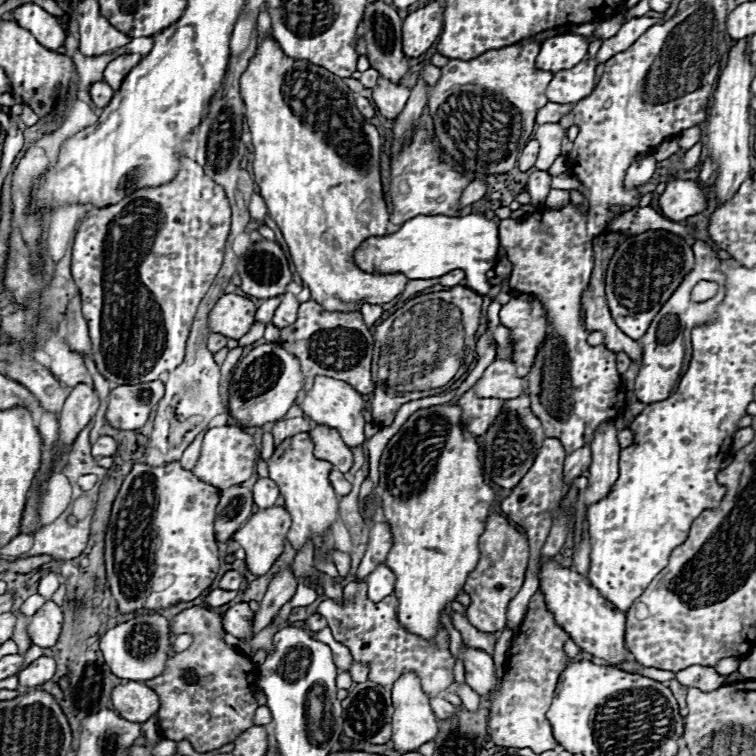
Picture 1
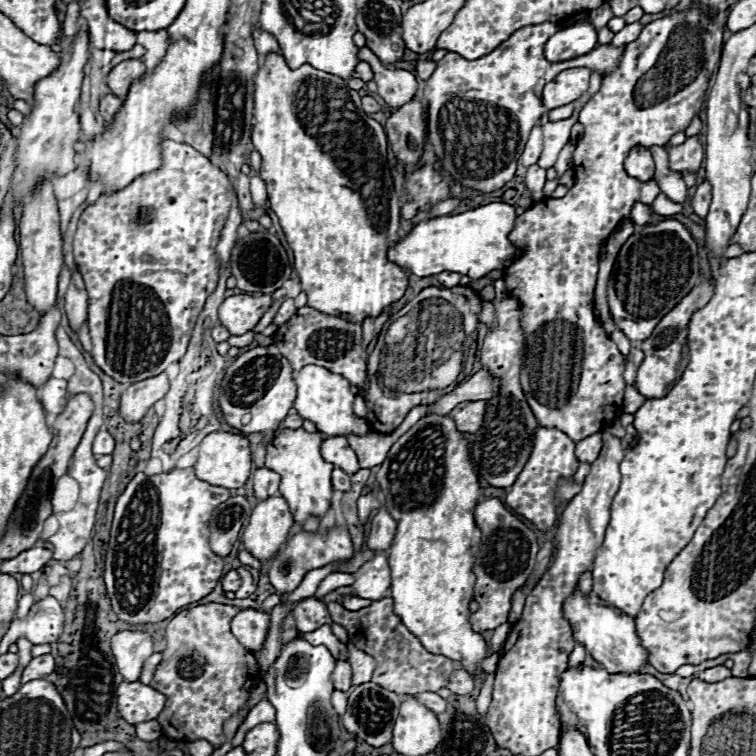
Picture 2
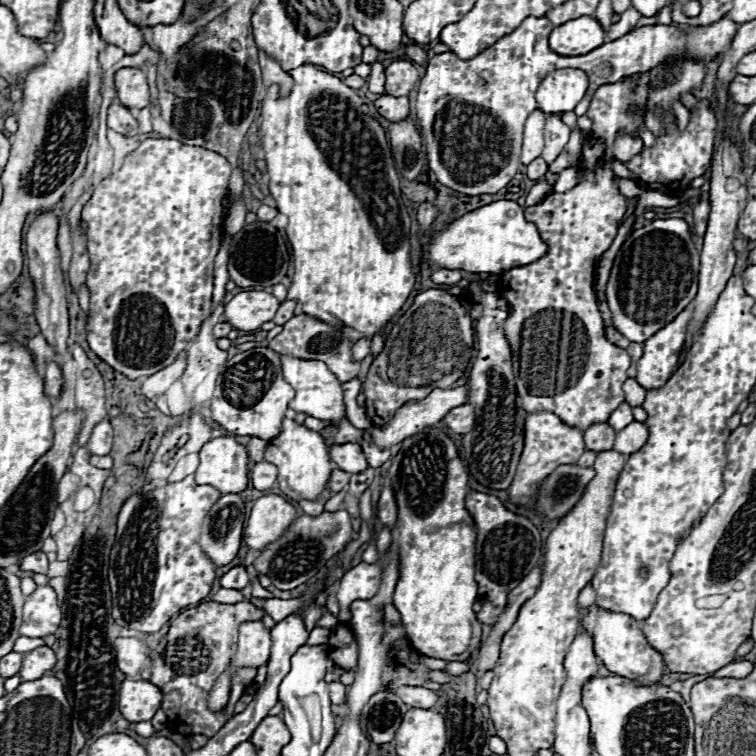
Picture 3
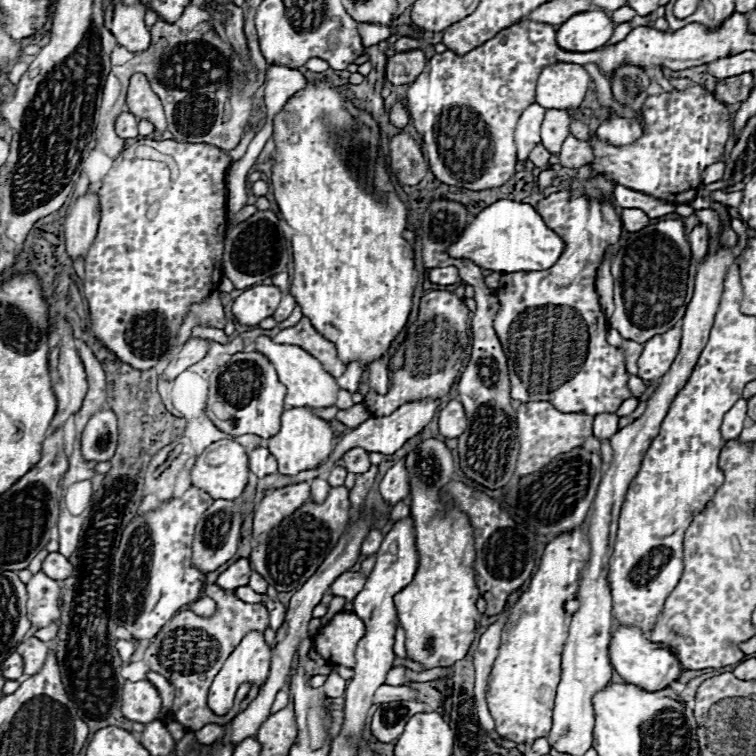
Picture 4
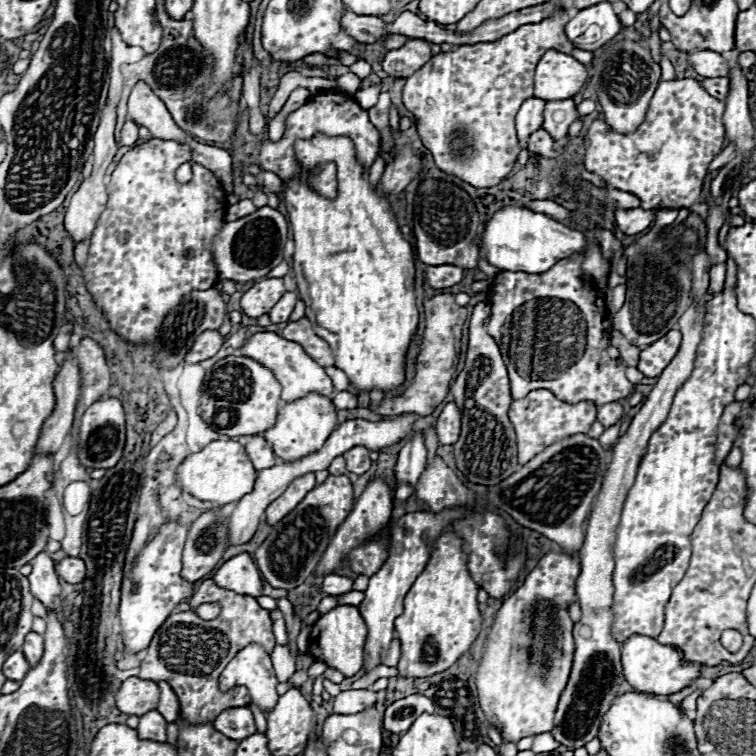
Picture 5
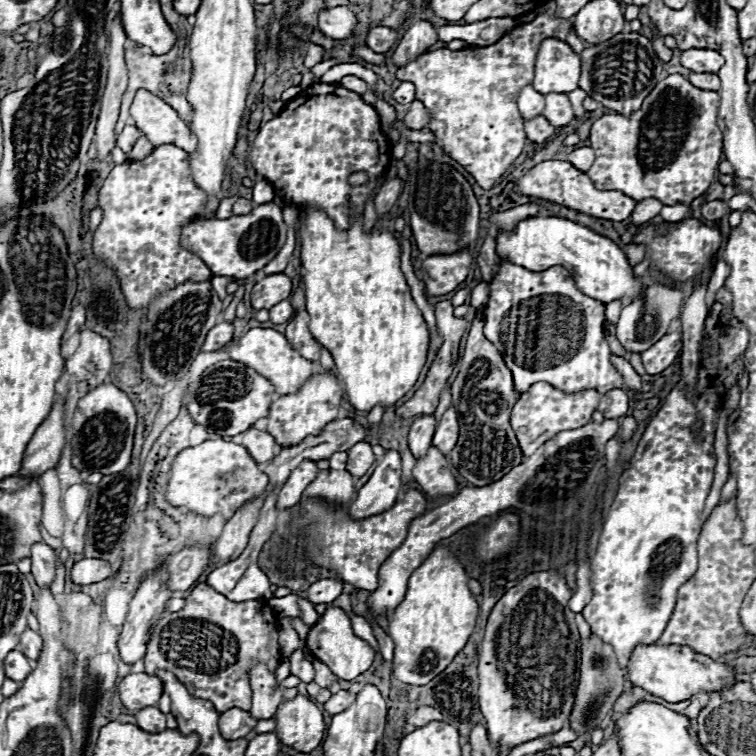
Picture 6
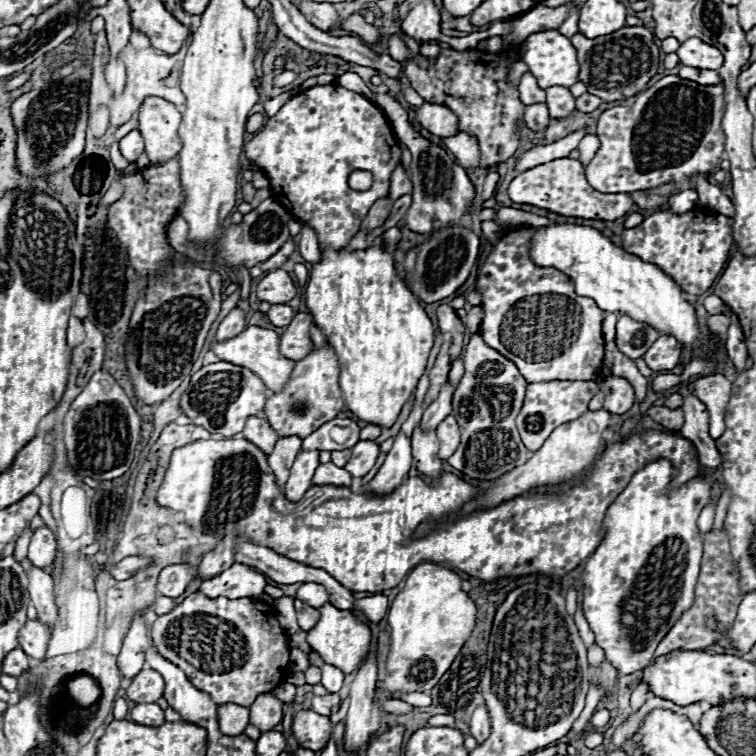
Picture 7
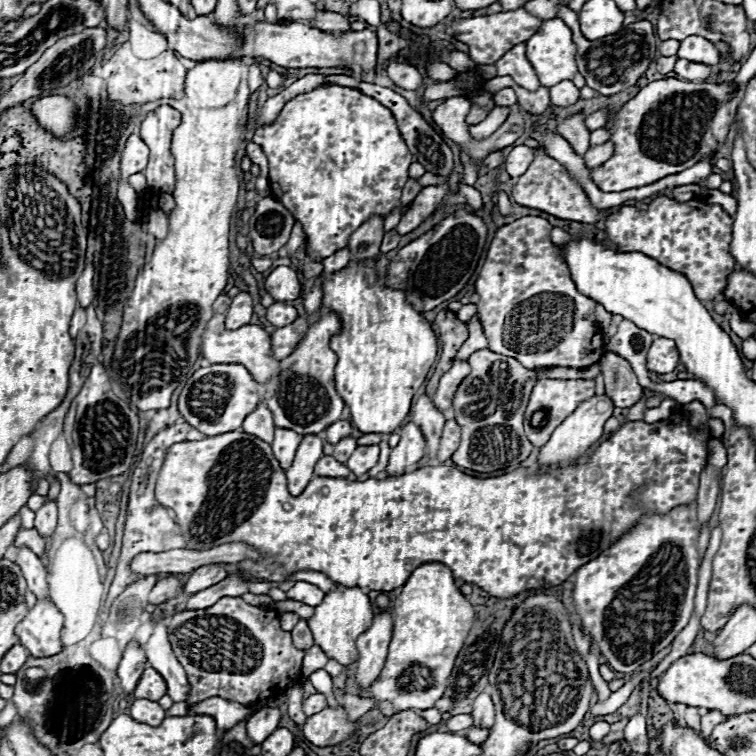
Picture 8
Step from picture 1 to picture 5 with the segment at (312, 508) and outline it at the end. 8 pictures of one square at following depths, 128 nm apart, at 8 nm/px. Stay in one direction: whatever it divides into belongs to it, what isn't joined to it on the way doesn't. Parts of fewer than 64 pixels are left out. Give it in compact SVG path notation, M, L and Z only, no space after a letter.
M308 394L306 398L284 404L278 410L278 418L276 418L274 428L266 430L262 436L272 444L274 454L282 462L296 462L312 452L318 452L336 426L338 426L336 408L334 408L332 400L326 396L320 396L320 394Z

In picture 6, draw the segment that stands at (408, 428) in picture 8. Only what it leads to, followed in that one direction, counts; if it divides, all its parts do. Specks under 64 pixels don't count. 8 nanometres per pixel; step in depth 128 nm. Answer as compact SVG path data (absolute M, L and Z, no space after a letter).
M390 450L384 454L370 480L358 490L358 498L350 504L350 518L368 518L392 508L402 486L400 476L400 454L396 450Z

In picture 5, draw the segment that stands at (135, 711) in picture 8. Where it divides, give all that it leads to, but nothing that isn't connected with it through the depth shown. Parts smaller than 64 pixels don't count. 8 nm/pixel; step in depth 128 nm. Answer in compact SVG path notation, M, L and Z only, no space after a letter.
M152 710L140 718L140 726L136 730L138 730L138 736L142 740L166 742L166 724L168 722L162 718L162 714Z

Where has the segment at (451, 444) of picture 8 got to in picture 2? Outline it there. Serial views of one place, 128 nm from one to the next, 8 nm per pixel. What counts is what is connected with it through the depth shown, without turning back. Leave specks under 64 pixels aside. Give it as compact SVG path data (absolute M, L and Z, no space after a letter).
M460 402L450 416L454 418L456 426L460 432L468 432L474 434L480 430L482 420L484 420L484 412L486 412L488 402Z

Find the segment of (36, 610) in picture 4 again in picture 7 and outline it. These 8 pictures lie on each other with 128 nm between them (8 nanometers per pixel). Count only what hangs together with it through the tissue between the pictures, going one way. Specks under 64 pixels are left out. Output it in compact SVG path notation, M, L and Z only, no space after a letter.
M44 526L40 530L34 530L32 540L30 540L30 548L28 548L28 560L40 568L46 570L56 558L56 540L54 534Z

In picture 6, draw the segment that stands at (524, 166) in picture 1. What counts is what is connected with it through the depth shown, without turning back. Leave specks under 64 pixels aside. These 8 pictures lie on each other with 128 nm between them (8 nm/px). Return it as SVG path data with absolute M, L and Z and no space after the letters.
M526 86L518 98L518 110L524 120L532 120L544 112L544 96L532 86Z

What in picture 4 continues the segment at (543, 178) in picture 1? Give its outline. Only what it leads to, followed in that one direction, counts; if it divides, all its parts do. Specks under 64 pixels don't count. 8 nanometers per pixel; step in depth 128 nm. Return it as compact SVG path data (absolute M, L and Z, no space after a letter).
M540 144L540 146L536 146L536 150L532 150L532 154L530 154L528 160L530 160L536 168L544 168L544 166L548 164L548 158L550 158L548 150L544 150L544 146Z

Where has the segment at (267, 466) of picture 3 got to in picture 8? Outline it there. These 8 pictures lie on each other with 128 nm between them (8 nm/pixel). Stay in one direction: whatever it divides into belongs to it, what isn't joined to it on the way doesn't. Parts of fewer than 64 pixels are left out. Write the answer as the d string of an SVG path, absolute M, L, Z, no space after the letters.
M260 404L252 414L246 416L242 430L246 434L252 434L252 436L256 436L256 438L272 444L272 440L274 440L274 420L272 420L272 412L264 404Z

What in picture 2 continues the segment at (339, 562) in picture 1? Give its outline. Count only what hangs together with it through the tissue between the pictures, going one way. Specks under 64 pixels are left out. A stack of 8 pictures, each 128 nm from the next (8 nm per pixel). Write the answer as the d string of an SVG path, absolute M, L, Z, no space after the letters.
M330 530L326 536L322 534L308 534L308 532L298 532L294 538L290 538L286 542L284 548L278 550L278 554L274 558L270 558L270 584L274 586L276 594L288 594L294 592L298 588L298 584L302 582L302 578L306 576L306 572L314 570L314 568L322 568L326 564L332 562L346 562L352 558L352 542L348 532L340 532L340 530Z

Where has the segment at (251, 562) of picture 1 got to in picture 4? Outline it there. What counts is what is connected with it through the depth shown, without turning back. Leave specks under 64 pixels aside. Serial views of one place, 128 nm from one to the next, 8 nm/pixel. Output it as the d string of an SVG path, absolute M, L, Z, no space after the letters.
M308 482L290 484L266 494L260 504L254 508L254 522L252 522L252 536L270 532L278 526L288 514L296 512L306 500L310 498Z

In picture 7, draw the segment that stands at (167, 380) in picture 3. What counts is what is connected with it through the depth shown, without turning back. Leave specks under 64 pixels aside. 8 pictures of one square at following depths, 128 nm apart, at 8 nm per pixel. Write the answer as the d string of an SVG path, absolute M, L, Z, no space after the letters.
M234 308L218 326L216 330L216 342L224 342L228 338L234 338L236 334L240 334L242 330L246 328L246 322L244 322L244 310L240 308Z

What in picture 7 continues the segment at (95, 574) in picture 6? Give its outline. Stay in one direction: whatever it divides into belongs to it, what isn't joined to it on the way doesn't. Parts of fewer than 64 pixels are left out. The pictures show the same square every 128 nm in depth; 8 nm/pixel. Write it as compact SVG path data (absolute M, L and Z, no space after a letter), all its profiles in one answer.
M128 556L128 558L124 558L124 560L118 562L118 564L104 564L104 566L100 566L100 568L102 568L102 570L108 570L114 580L124 580L124 578L130 578L136 570L144 568L148 562L150 562L148 558Z

